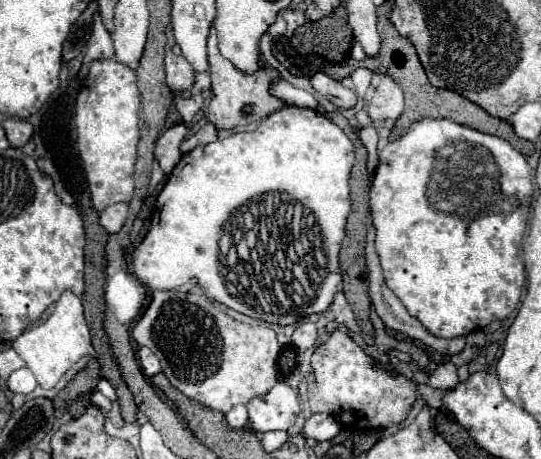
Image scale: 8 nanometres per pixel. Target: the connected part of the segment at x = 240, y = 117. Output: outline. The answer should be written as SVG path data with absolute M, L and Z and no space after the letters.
M214 28L210 30L210 36L208 36L208 64L210 64L210 76L212 76L212 100L208 106L208 122L212 122L216 126L216 130L232 130L232 128L242 126L242 124L258 122L258 120L266 118L268 114L272 114L284 106L282 100L272 98L268 94L268 84L276 82L280 78L280 74L266 64L264 64L264 70L250 74L250 76L238 72L218 52L218 40L216 40Z

